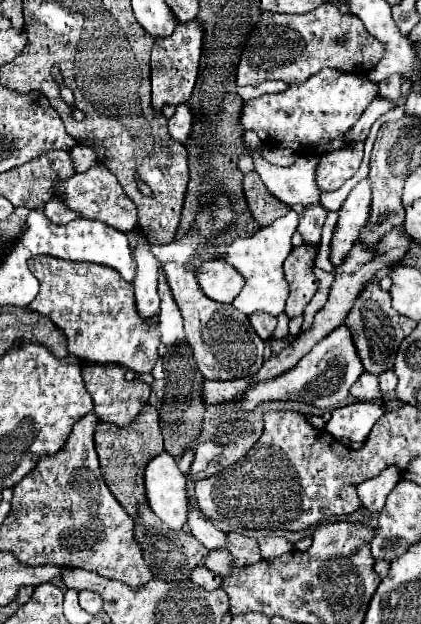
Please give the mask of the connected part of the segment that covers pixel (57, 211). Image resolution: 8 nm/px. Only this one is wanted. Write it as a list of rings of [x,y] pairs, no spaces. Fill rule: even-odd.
[[[59,195],[57,199],[53,197],[53,199],[47,203],[45,215],[47,215],[47,219],[59,221],[59,223],[67,223],[67,221],[79,219],[79,213],[75,213],[73,209],[69,209],[69,207],[63,203],[63,197],[61,197],[61,195]]]

